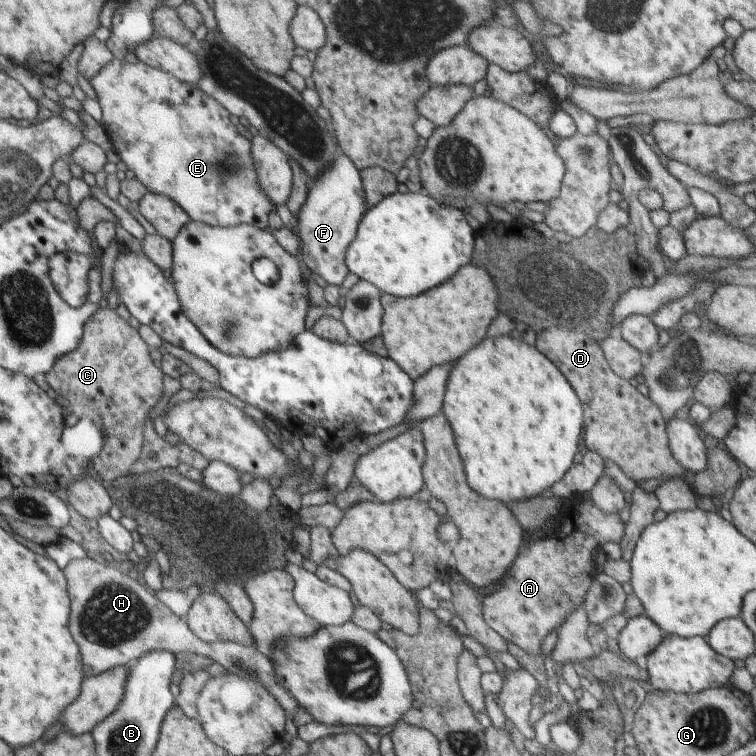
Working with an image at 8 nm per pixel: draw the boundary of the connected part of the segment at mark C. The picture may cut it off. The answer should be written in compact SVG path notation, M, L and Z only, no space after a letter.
M98 307L98 310L86 321L82 328L79 348L65 354L56 361L56 370L48 374L48 384L56 388L56 394L66 403L70 411L79 418L96 412L104 424L104 444L100 449L100 462L96 462L96 474L100 480L114 480L128 475L132 464L141 456L143 432L148 412L154 408L162 396L164 373L150 357L151 348L140 333L110 307Z

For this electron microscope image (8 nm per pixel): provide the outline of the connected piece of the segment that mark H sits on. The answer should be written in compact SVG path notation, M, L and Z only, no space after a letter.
M90 556L84 560L72 560L64 568L68 594L72 600L70 634L80 648L84 674L98 676L116 666L127 666L152 650L168 650L174 656L207 656L219 669L242 676L250 682L262 684L284 708L288 717L296 714L300 704L278 682L274 664L256 646L248 647L235 642L204 642L190 630L184 617L179 617L164 605L143 582L131 578L124 571L102 564Z

